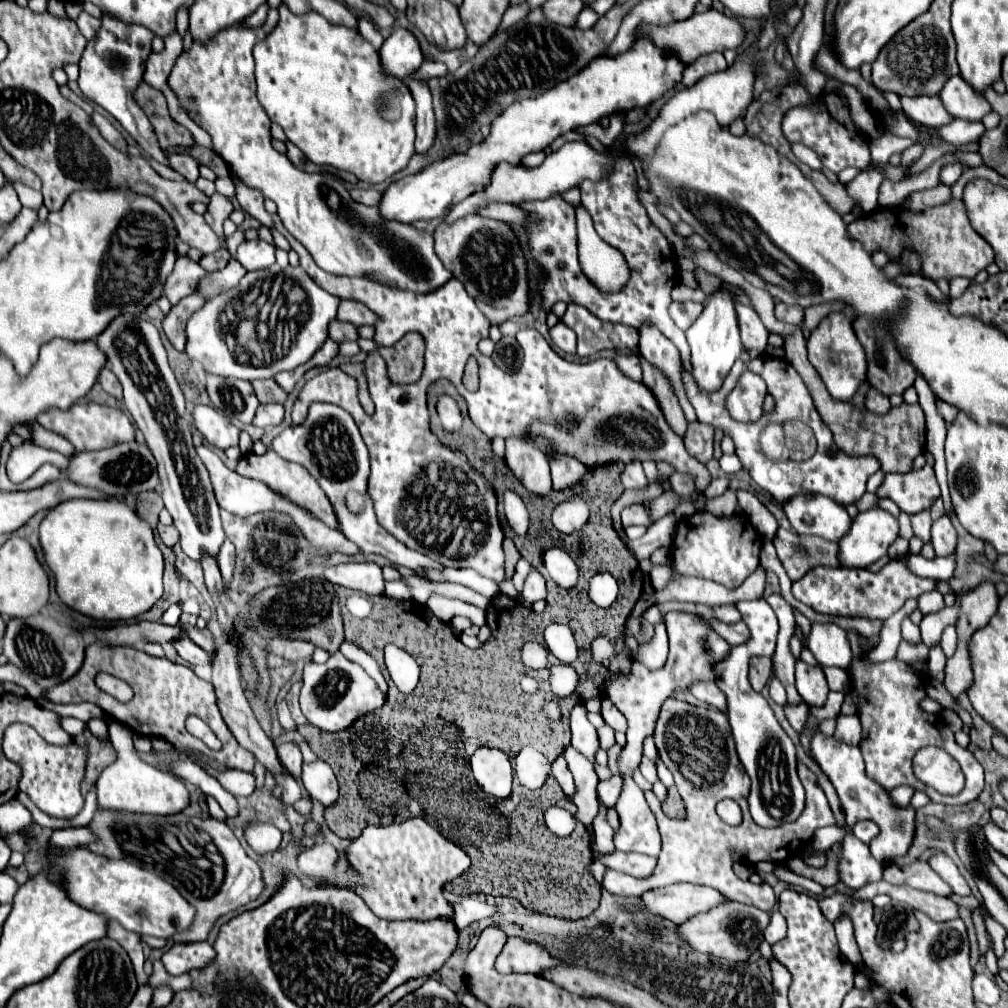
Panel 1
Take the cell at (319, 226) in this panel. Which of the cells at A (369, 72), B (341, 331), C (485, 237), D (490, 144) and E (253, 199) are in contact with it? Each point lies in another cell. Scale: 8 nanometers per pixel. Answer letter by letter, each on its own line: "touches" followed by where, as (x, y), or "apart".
A: touches (256, 78)
B: apart
C: touches (439, 256)
D: touches (391, 220)
E: touches (251, 188)

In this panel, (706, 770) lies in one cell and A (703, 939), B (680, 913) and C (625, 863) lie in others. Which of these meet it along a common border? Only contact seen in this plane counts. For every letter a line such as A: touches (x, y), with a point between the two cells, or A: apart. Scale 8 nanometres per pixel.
A: touches (751, 905)
B: touches (689, 882)
C: touches (629, 874)

